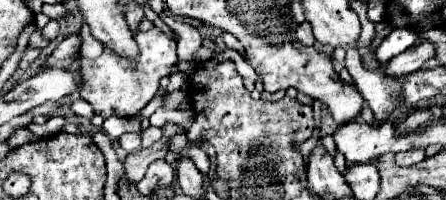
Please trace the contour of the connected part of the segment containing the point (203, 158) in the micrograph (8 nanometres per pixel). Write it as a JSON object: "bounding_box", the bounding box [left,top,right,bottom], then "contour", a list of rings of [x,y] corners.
{"bounding_box":[186,144,210,174],"contour":[[[190,144],[190,150],[186,150],[186,154],[190,154],[190,158],[192,158],[194,164],[198,166],[198,170],[202,170],[204,174],[208,172],[208,168],[210,168],[208,154],[206,154],[198,144]]]}

